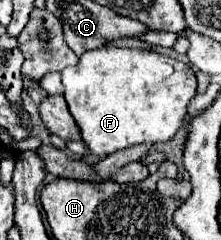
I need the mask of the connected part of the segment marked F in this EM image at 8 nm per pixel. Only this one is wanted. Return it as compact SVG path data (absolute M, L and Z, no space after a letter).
M137 48L89 50L77 66L69 66L61 74L67 106L81 128L83 142L95 156L109 156L137 144L169 142L187 126L187 104L197 94L197 78L189 64Z

